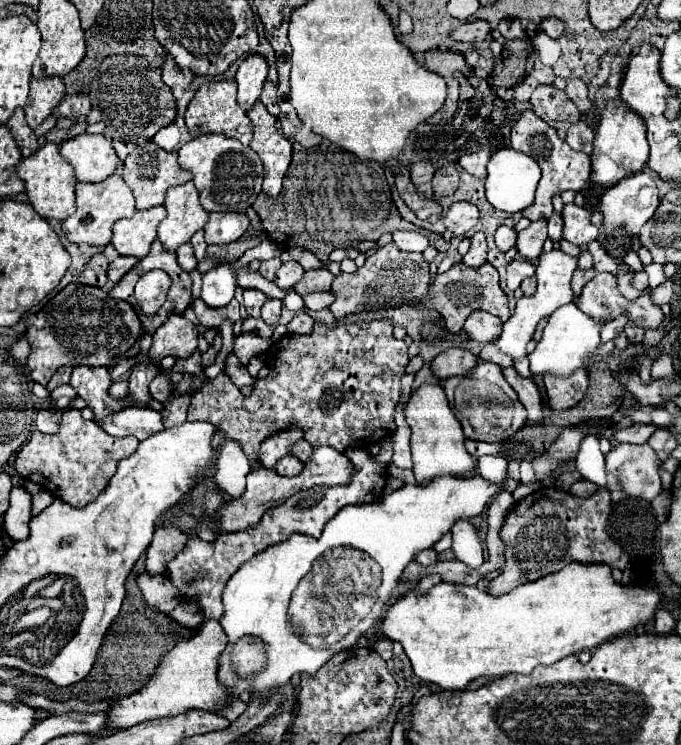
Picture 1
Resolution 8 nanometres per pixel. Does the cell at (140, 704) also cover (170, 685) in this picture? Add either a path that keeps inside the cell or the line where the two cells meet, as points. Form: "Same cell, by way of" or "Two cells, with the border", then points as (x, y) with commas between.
Same cell, by way of (154, 692)

